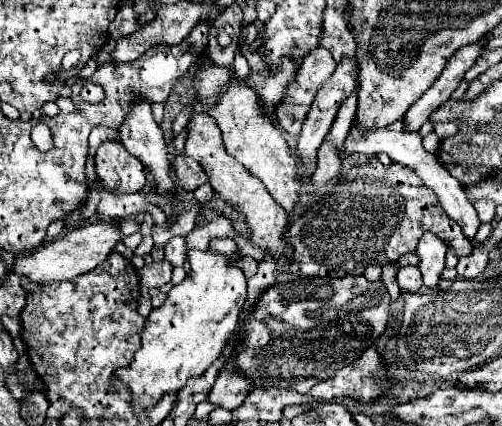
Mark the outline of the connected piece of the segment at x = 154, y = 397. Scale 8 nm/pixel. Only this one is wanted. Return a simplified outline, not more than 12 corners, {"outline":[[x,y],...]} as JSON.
{"outline":[[187,252],[115,378],[149,410],[225,350],[247,300],[233,256]]}

